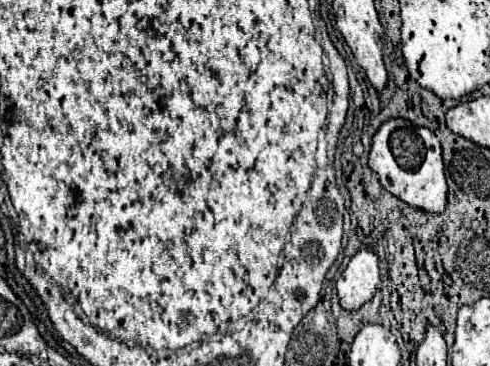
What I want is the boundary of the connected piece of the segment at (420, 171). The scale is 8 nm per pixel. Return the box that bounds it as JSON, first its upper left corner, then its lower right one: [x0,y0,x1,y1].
[369,119,447,213]

